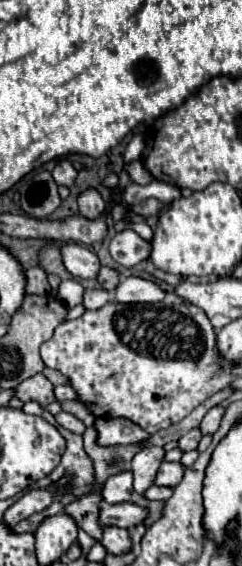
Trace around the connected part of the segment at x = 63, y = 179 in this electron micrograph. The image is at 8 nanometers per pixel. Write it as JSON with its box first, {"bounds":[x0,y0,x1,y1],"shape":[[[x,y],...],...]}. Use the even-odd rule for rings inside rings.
{"bounds":[51,159,77,187],"shape":[[[67,159],[59,161],[51,173],[53,173],[53,179],[55,179],[57,185],[67,185],[67,187],[71,187],[73,181],[75,181],[75,177],[77,177],[75,167]]]}

